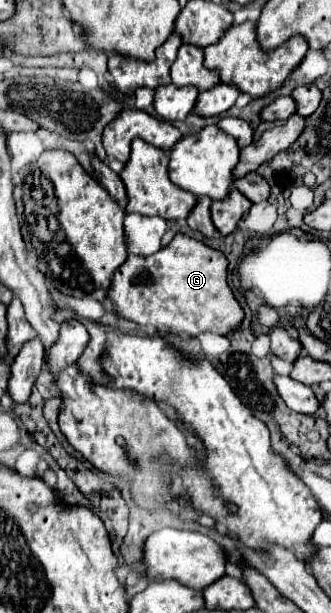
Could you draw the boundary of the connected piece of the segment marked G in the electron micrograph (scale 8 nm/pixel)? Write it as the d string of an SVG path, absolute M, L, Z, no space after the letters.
M177 234L165 248L161 248L159 252L151 256L129 254L125 264L119 270L115 270L107 298L113 302L121 318L133 320L139 326L151 324L161 334L199 336L203 332L213 332L213 334L225 336L231 330L239 328L243 320L243 310L239 302L233 298L231 288L227 286L227 258L221 252L185 234Z

